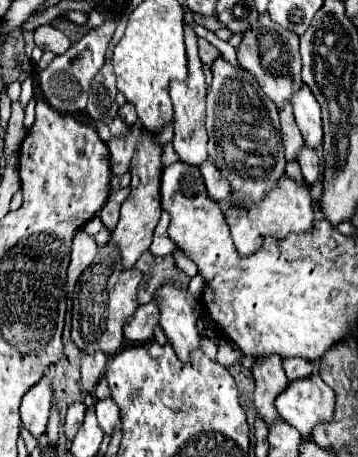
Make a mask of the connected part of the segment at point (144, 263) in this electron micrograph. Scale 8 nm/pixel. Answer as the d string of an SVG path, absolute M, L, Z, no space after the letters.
M146 251L138 261L136 261L136 269L142 271L142 281L138 285L138 303L144 305L148 301L152 301L154 291L168 279L178 283L188 285L190 279L186 279L184 273L178 275L178 267L174 265L174 261L166 261L166 259L158 259L154 257L150 251Z

